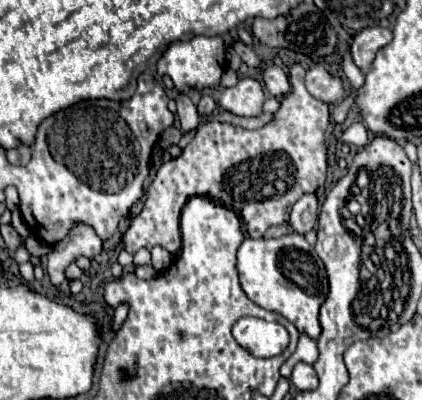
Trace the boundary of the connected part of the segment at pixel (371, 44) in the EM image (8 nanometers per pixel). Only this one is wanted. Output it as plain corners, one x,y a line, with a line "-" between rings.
372,26
372,28
364,28
362,32
358,32
354,36
352,42
352,58
354,64
362,70
368,72
370,64
374,62
374,56
380,48
384,48
386,44
390,44
392,40
392,32
388,28
380,28
380,26

